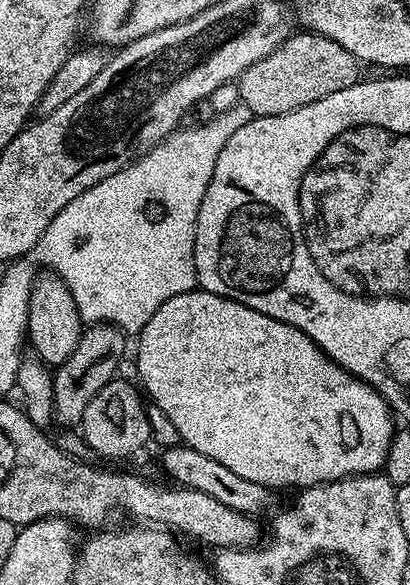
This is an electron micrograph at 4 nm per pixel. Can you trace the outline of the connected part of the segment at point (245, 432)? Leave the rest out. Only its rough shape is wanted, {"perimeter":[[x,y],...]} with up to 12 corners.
{"perimeter":[[197,287],[136,373],[273,491],[383,470],[394,414],[298,327]]}

